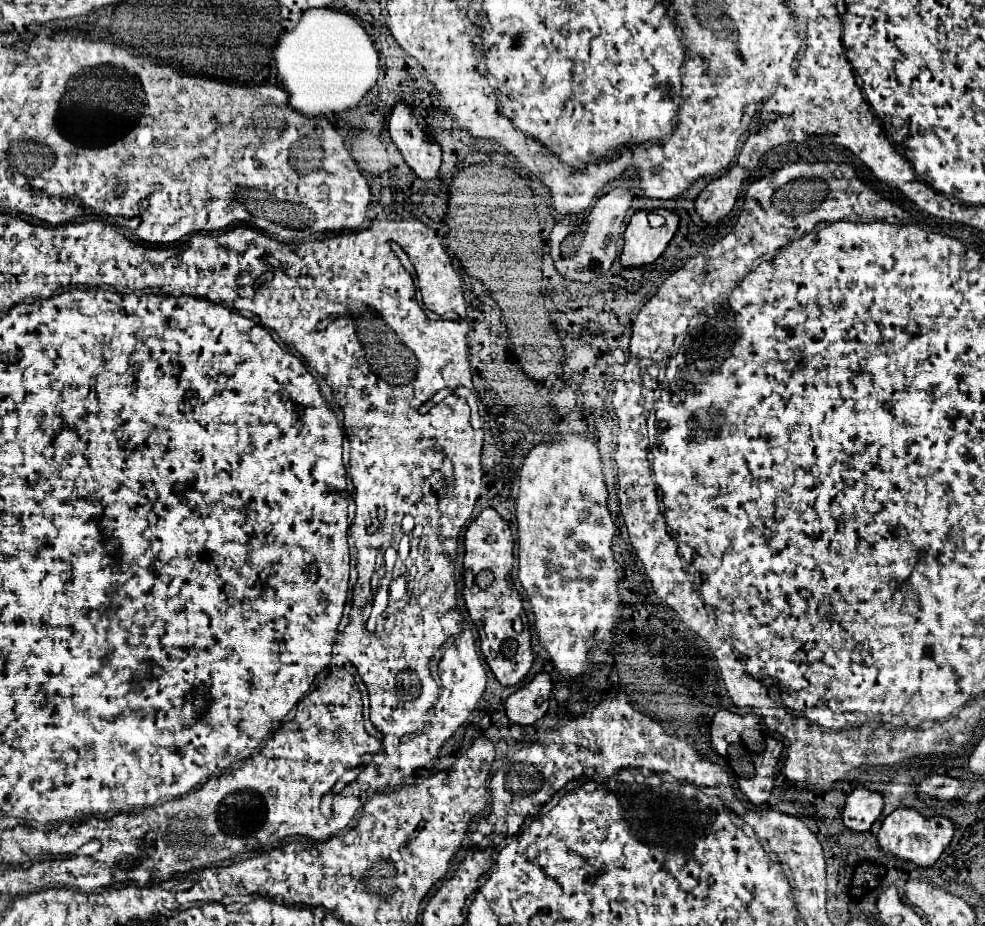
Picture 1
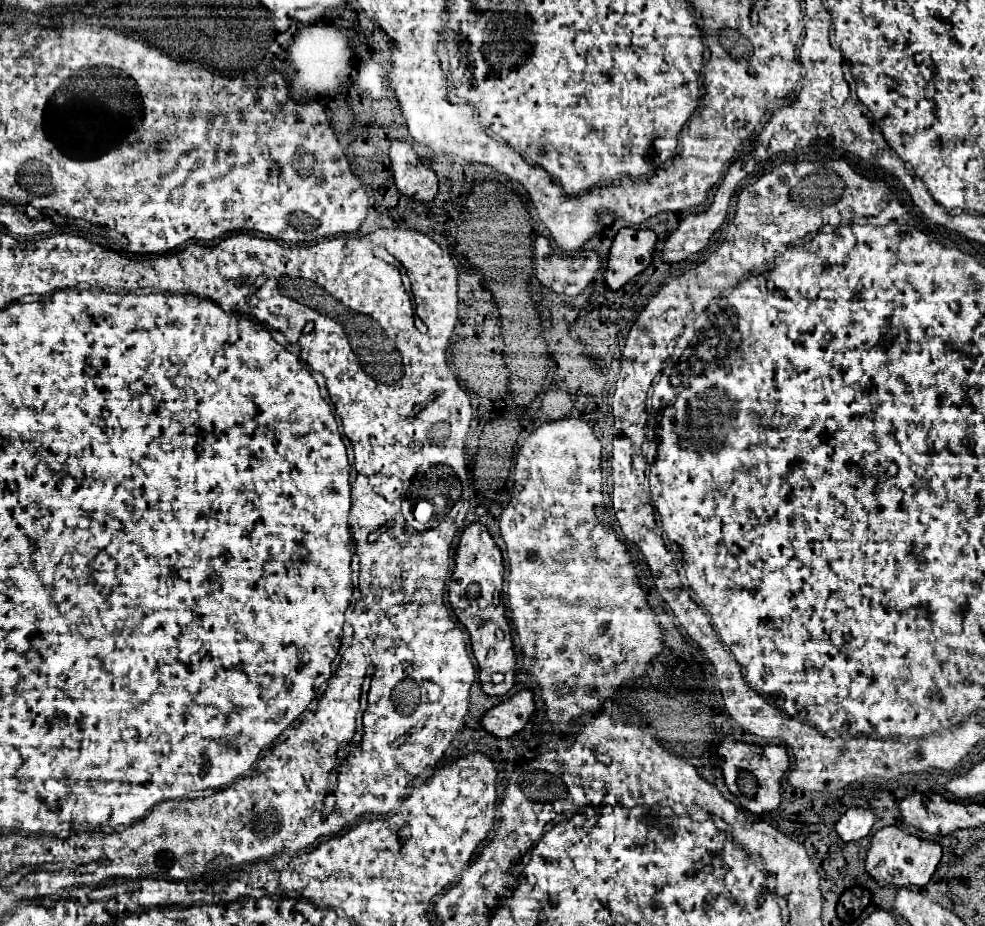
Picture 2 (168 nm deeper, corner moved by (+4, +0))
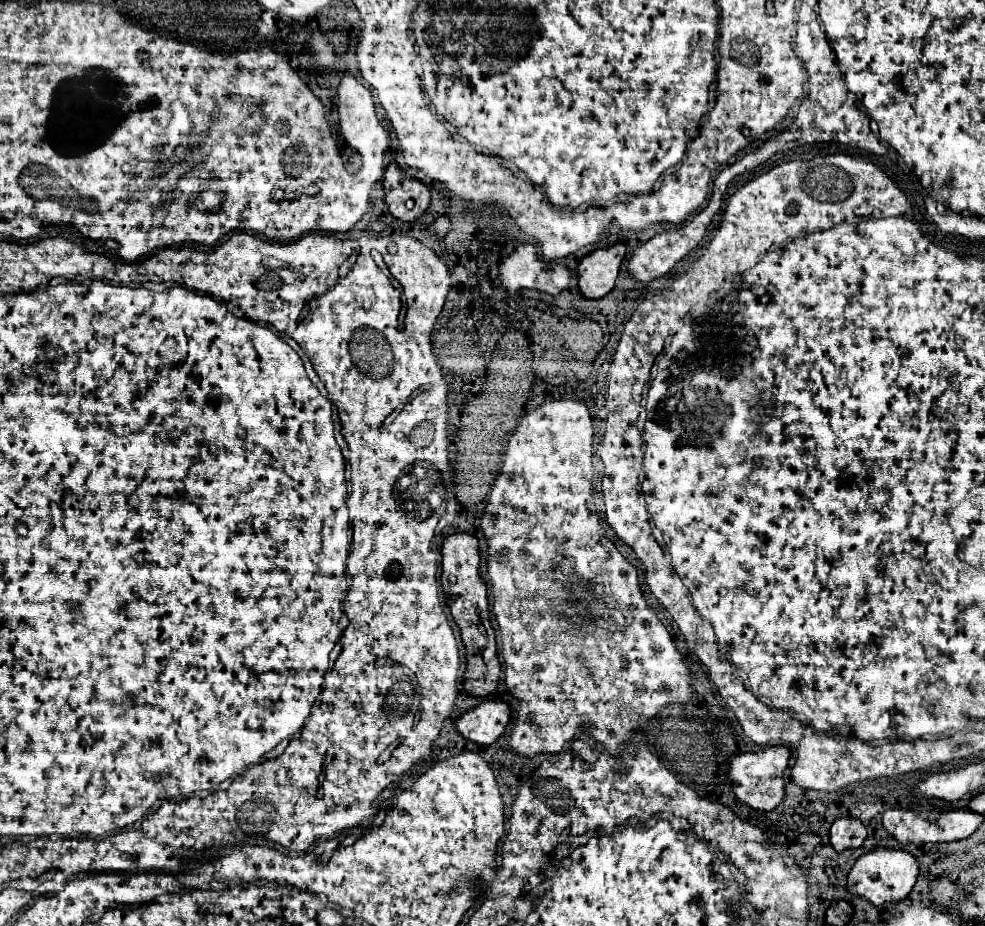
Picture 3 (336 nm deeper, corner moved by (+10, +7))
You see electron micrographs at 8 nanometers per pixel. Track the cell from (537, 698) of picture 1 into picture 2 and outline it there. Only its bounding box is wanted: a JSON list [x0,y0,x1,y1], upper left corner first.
[482,688,534,738]

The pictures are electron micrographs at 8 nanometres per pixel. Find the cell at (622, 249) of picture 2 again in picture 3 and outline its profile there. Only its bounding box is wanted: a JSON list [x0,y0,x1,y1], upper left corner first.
[578,243,626,299]

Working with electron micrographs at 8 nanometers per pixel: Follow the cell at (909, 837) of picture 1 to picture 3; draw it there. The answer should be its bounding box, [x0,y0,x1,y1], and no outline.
[848,849,918,909]

